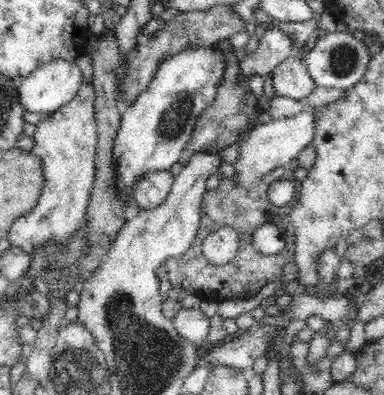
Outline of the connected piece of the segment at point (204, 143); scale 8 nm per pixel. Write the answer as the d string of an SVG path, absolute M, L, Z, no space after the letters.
M229 39L219 40L213 47L219 47L225 53L225 74L223 74L223 80L217 86L217 94L215 94L213 104L209 108L205 108L199 116L191 134L191 141L181 154L179 162L183 166L197 152L217 152L223 150L226 145L233 145L249 126L251 119L260 111L258 99L253 95L248 82L240 78L240 62L233 54L235 49Z

